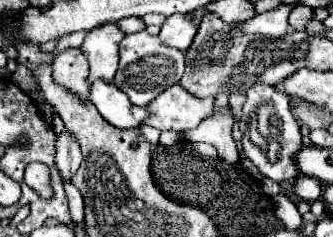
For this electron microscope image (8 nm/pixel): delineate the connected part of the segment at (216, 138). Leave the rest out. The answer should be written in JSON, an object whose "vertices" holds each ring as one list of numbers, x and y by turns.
{"vertices":[[229,109,229,113,215,113,213,117,205,117,203,123,199,123,199,127,185,131,185,137,189,141,211,143,219,151,221,159,225,159,227,163,237,163,239,151,231,137,233,125,235,125,235,115]]}

